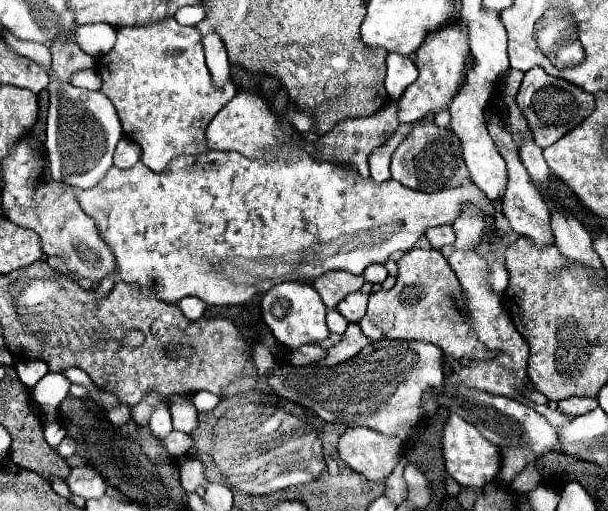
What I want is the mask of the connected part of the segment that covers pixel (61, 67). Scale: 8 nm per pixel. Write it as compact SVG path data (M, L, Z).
M54 41L50 47L52 67L60 81L70 81L70 75L78 69L94 67L94 57L86 55L74 41Z

